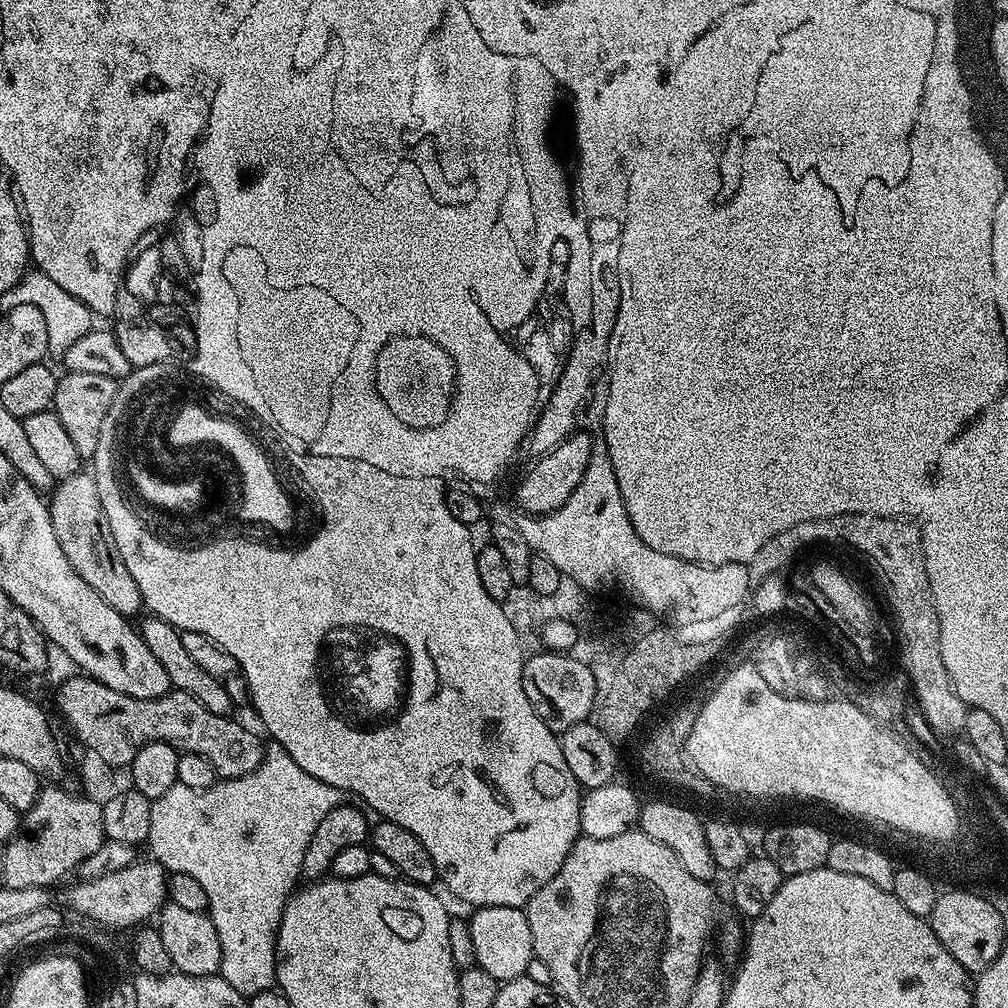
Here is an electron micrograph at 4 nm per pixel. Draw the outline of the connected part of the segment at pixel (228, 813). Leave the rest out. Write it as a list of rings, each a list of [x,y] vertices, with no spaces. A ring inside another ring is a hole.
[[[272,742],[264,749],[264,761],[261,762],[252,772],[247,772],[244,776],[239,776],[236,780],[221,779],[215,783],[212,788],[202,792],[190,789],[189,786],[175,784],[162,798],[151,801],[152,809],[150,810],[150,828],[147,847],[152,847],[155,863],[160,864],[169,873],[181,872],[189,875],[202,886],[208,899],[207,915],[212,917],[212,924],[218,930],[218,942],[222,946],[222,962],[220,963],[219,976],[234,990],[238,990],[245,998],[257,996],[259,992],[267,992],[276,984],[276,932],[280,928],[280,919],[284,913],[284,905],[288,903],[297,887],[296,880],[301,879],[300,867],[302,858],[306,854],[306,846],[310,846],[310,838],[314,838],[314,830],[330,810],[334,810],[342,802],[342,793],[339,788],[330,786],[302,770],[294,758],[290,758],[288,751],[281,744]]]

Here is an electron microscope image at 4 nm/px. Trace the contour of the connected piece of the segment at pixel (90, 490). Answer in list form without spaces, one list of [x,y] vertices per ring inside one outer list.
[[[81,470],[59,481],[50,494],[48,513],[54,534],[58,537],[58,546],[62,546],[66,562],[70,562],[74,570],[78,570],[78,578],[82,578],[82,582],[86,582],[86,586],[90,586],[90,590],[94,590],[94,594],[102,598],[102,602],[112,606],[121,616],[139,617],[145,607],[144,599],[138,590],[138,582],[134,582],[130,570],[126,570],[108,529],[106,514],[98,498],[95,476]]]

